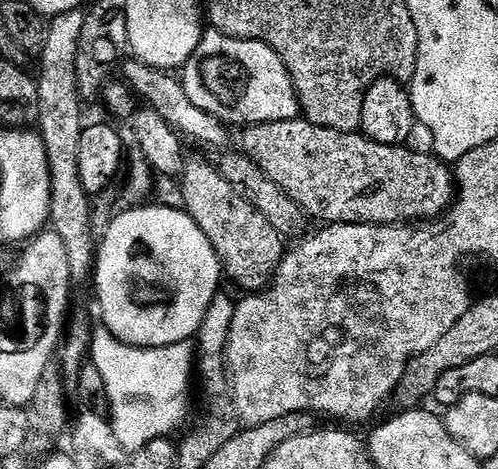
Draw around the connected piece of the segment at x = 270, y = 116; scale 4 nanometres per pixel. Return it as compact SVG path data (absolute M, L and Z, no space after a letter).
M207 29L196 52L181 67L180 81L196 108L204 108L231 127L292 120L300 114L298 93L288 68L271 46L253 38L229 38L216 29Z

